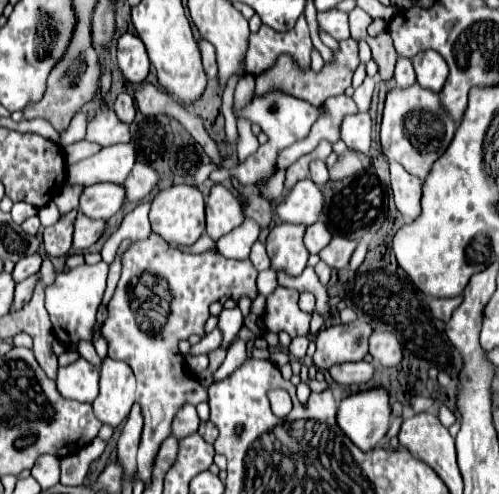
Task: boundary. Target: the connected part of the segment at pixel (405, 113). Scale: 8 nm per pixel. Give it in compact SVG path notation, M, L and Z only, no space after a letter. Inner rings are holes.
M413 83L411 87L393 87L387 93L383 121L381 121L381 149L387 161L401 163L411 175L421 181L427 177L431 165L449 147L457 129L455 119L445 111L437 93Z

